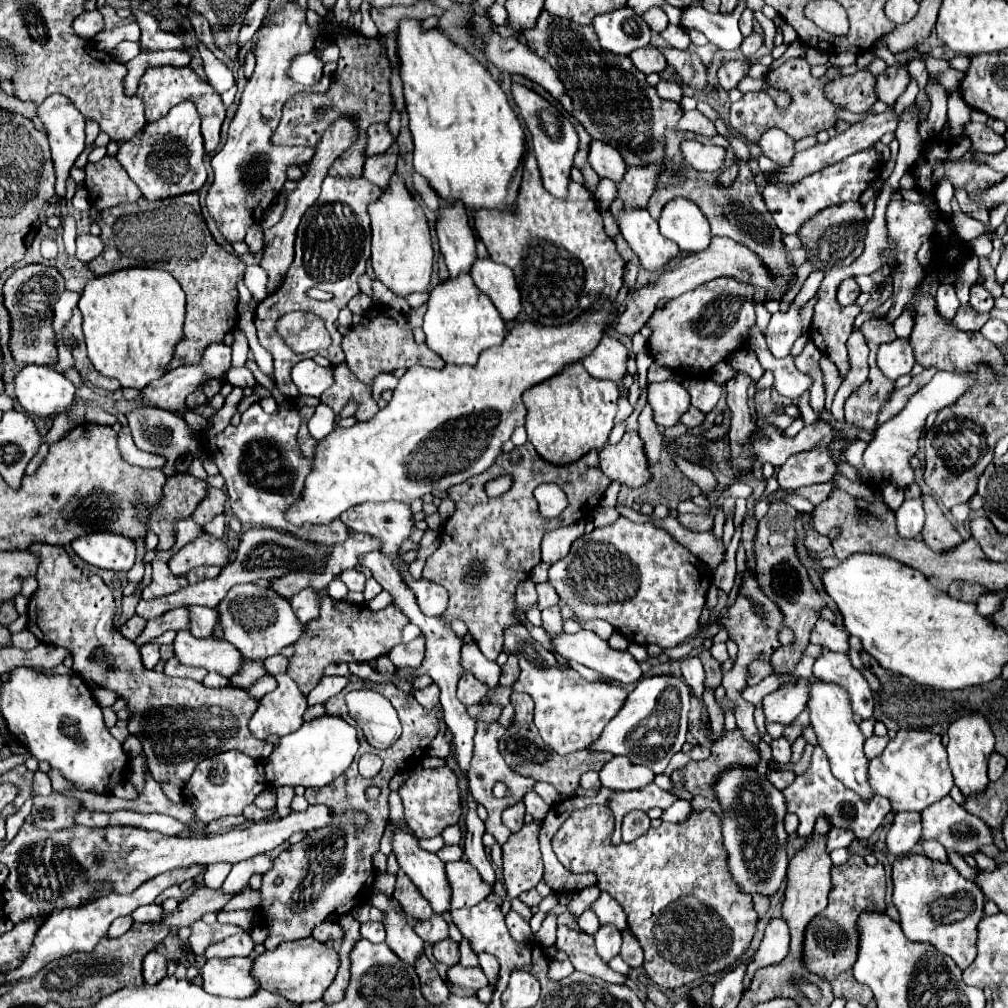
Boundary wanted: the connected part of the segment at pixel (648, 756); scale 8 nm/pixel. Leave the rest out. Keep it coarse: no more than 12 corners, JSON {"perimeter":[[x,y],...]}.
{"perimeter":[[643,679],[597,751],[663,773],[687,735],[689,687]]}

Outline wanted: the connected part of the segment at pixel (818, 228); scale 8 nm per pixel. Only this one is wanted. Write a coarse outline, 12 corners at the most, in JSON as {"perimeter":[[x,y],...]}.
{"perimeter":[[863,205],[821,209],[797,235],[813,271],[849,265],[867,235]]}

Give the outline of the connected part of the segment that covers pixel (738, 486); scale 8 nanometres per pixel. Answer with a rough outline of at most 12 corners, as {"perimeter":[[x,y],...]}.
{"perimeter":[[733,483],[725,489],[723,497],[743,497],[751,495],[751,487],[745,483]]}

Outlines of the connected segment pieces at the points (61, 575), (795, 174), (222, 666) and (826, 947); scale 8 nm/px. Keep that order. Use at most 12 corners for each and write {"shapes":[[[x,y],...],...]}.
{"shapes":[[[37,541],[27,629],[133,711],[155,781],[267,759],[257,699],[147,669],[103,579]],[[887,109],[827,143],[799,151],[771,181],[803,177],[873,147],[895,133],[901,113]],[[179,631],[173,647],[183,665],[231,677],[241,655],[227,641]],[[861,855],[831,869],[829,905],[805,931],[805,959],[835,997],[867,1005],[851,975],[855,919],[885,909],[885,871]]]}

